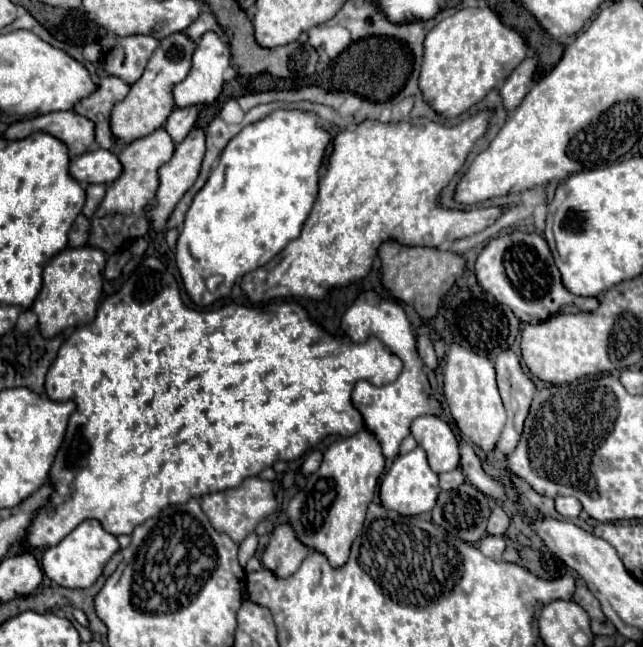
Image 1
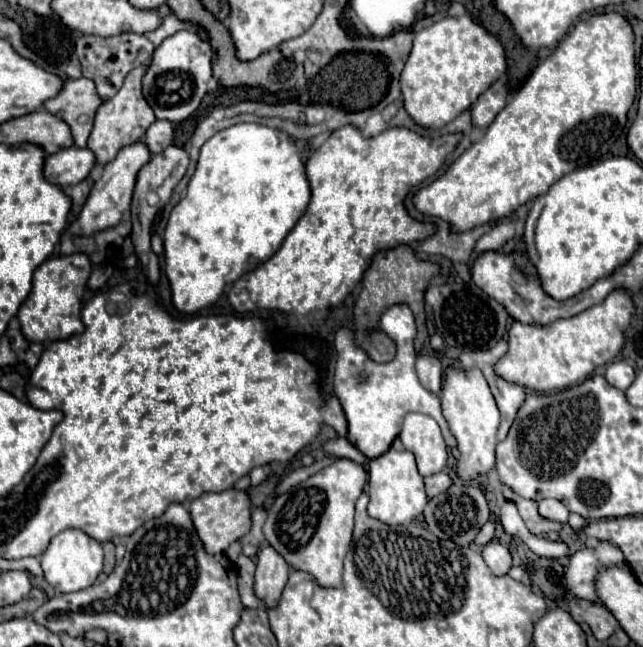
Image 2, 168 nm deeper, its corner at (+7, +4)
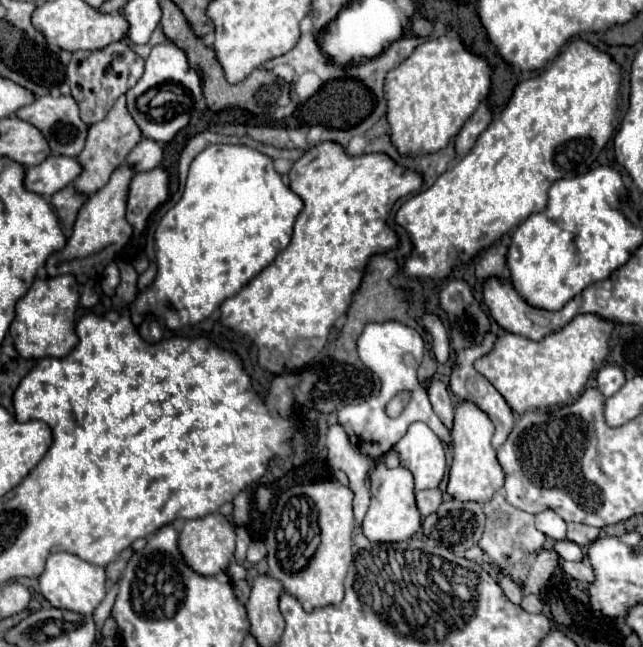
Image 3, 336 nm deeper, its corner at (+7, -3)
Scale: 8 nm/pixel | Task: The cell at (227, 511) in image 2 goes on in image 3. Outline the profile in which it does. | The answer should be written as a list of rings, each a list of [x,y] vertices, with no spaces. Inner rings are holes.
[[[209,514],[203,518],[187,520],[185,526],[179,532],[179,552],[185,560],[185,564],[197,572],[199,576],[215,576],[219,572],[225,572],[233,552],[235,552],[235,526],[221,514]]]

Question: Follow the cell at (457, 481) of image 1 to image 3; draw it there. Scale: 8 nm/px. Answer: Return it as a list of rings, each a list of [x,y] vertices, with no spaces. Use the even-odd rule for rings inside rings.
[[[433,488],[433,490],[421,490],[421,492],[415,492],[415,502],[417,502],[417,508],[421,512],[421,516],[429,516],[433,514],[439,504],[441,504],[441,490],[439,488]]]

